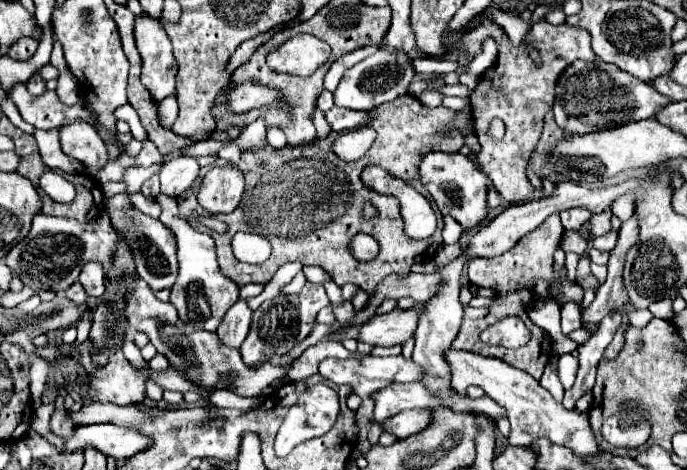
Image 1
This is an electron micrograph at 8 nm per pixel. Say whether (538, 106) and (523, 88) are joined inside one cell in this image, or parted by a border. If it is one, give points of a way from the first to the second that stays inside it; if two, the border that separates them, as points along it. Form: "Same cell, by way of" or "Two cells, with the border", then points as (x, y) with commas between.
Same cell, by way of (529, 99)

